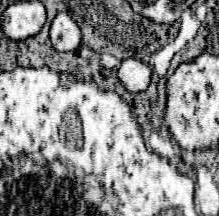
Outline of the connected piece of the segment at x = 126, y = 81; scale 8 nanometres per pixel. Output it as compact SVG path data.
M130 57L130 59L124 59L122 65L118 67L118 79L128 91L138 93L150 85L152 69L144 61Z

